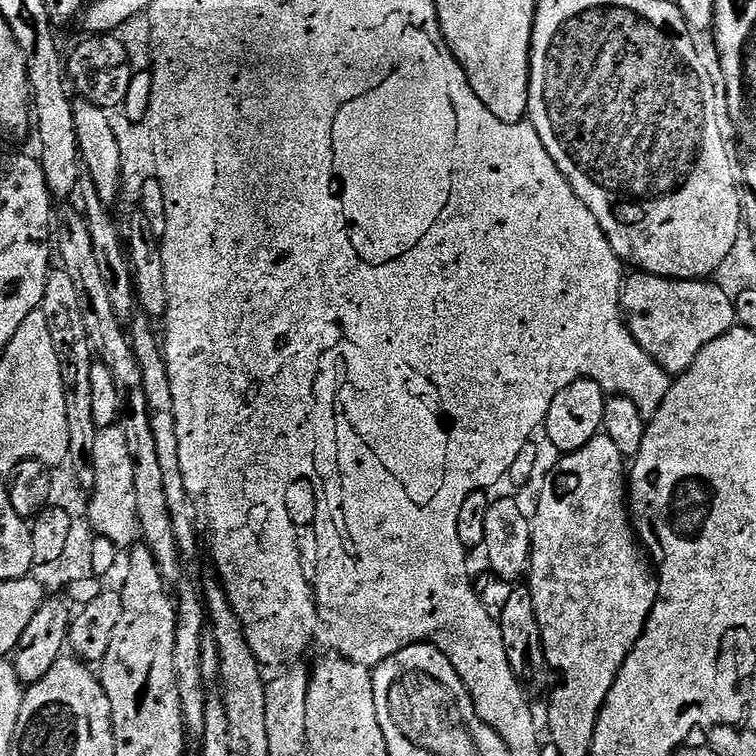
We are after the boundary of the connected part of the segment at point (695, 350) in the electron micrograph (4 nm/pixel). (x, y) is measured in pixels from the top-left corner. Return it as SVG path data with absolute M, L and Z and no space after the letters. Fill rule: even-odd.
M645 272L629 275L624 287L624 312L626 323L638 342L641 351L648 355L660 368L687 370L701 357L706 346L725 336L737 325L737 311L732 307L729 291L712 280L671 280L668 277L652 276Z

